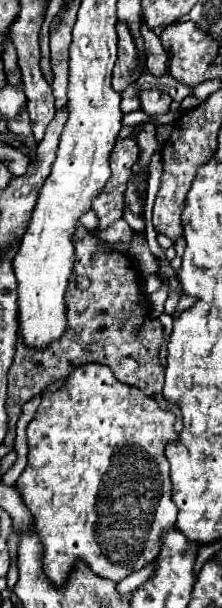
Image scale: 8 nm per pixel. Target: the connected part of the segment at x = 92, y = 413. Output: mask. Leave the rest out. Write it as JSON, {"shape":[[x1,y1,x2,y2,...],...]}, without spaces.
{"shape":[[85,363,81,367,75,367,71,371,71,375,65,379,65,385,57,391,45,391,43,393,43,401,35,413,35,417,31,419,29,427,27,427,27,445,29,445,29,455,27,455,27,467,21,473,21,477,17,479,17,489,23,495,23,501,27,503,27,507,31,509,33,517,35,517,35,531,43,541,43,569,47,571,45,575,55,583,61,585,65,583,71,565,75,561,85,561,97,575,107,577,115,583,119,583,121,579,125,579,129,573,139,571,141,567,149,565,155,557,157,557,157,539,161,537,161,531,169,529,175,519,177,519,177,507,171,501,171,491,173,491,173,483,169,477,169,463,165,459,165,445,173,439,177,439,177,433,173,429,173,421,175,415,167,409,161,409,159,403,151,397,147,397,141,389,121,383,119,379,115,379,113,371,105,365,95,365,95,363]]}

